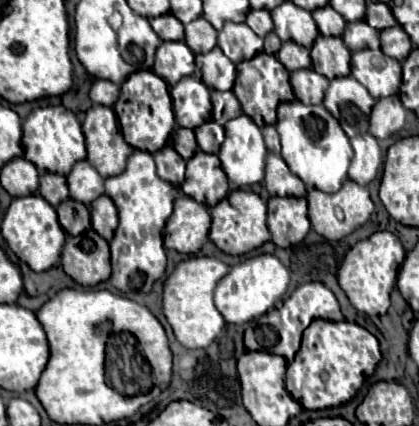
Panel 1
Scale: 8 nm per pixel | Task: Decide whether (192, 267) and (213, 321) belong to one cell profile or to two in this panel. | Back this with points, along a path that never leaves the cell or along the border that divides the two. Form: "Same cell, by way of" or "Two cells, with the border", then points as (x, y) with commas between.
Same cell, by way of (212, 314)

